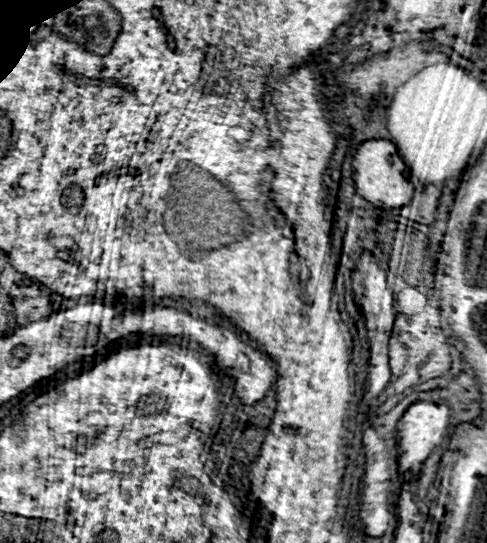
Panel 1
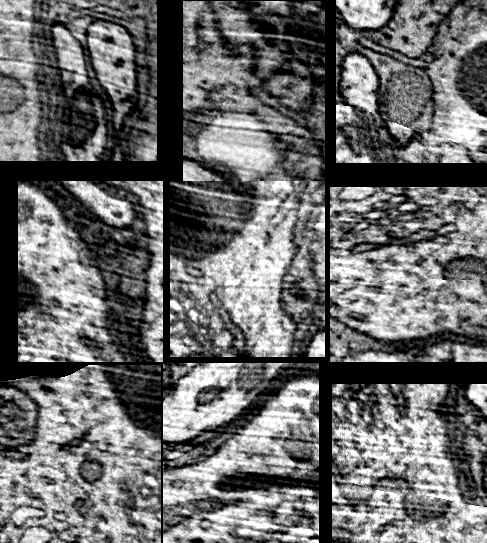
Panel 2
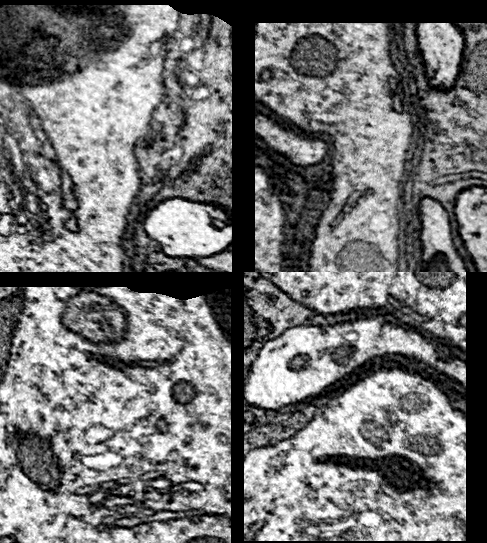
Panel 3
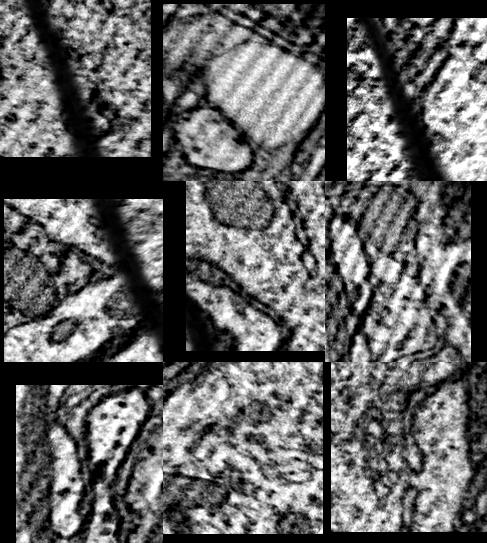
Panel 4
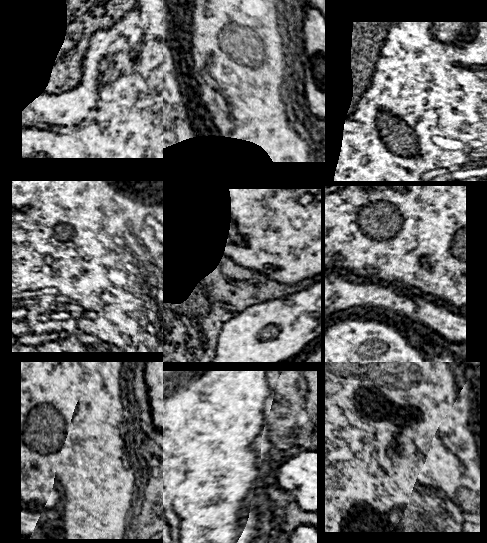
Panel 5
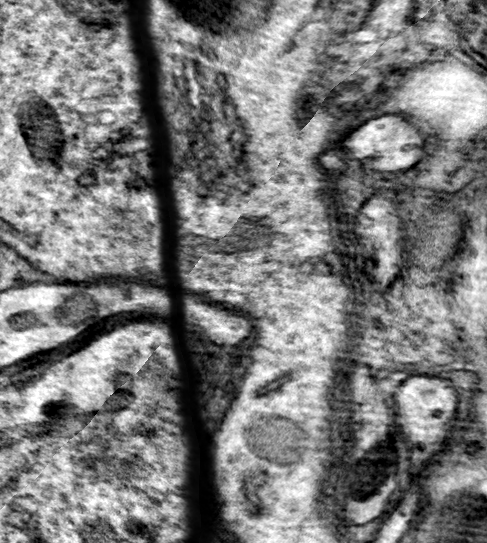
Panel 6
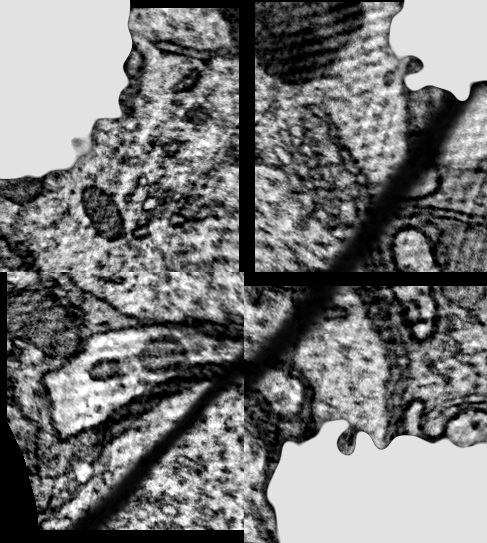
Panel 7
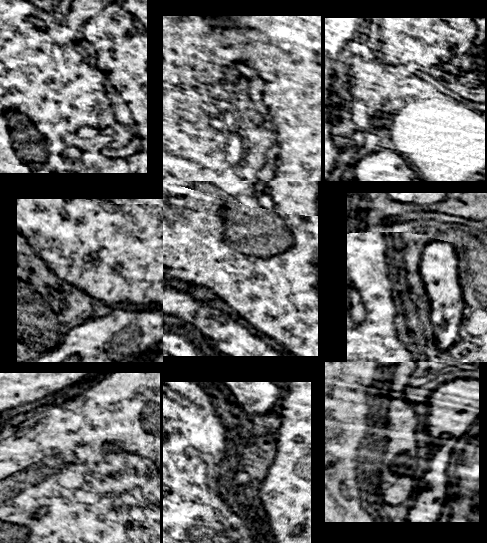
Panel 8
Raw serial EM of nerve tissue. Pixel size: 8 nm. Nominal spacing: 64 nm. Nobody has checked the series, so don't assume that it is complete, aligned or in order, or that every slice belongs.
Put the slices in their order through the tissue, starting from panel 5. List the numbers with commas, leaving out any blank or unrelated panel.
5, 3, 2, 6, 7, 8, 4, 1

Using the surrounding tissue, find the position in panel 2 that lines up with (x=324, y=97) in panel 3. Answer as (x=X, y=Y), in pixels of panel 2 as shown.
(x=442, y=539)

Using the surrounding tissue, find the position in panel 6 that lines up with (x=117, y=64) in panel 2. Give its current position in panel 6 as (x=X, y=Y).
(x=435, y=413)

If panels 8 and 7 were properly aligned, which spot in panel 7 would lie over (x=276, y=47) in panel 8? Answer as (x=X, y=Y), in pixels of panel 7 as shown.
(x=345, y=88)

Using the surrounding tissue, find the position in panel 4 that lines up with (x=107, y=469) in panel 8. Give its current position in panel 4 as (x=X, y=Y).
(x=295, y=426)

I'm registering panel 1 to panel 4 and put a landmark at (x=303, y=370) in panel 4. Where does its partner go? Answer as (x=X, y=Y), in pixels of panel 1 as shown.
(x=119, y=402)

